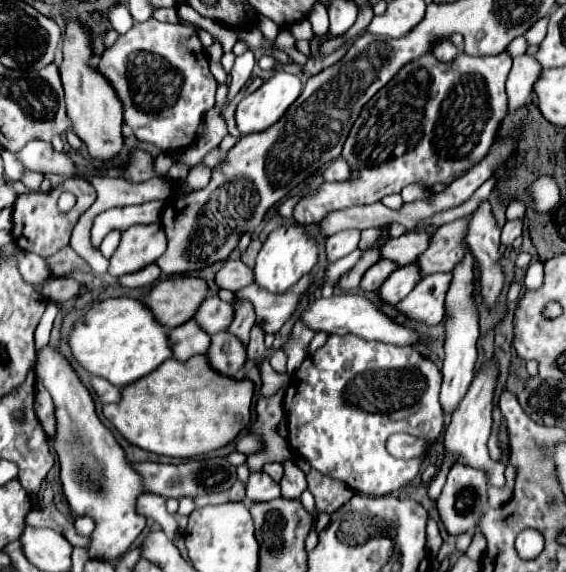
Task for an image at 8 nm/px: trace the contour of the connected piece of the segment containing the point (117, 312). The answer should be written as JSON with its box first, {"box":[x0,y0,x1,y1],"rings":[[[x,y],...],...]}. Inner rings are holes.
{"box":[69,298,173,386],"rings":[[[109,298],[93,304],[91,310],[75,324],[69,346],[85,370],[93,376],[115,382],[115,386],[133,384],[173,356],[169,330],[141,300],[133,298]]]}

